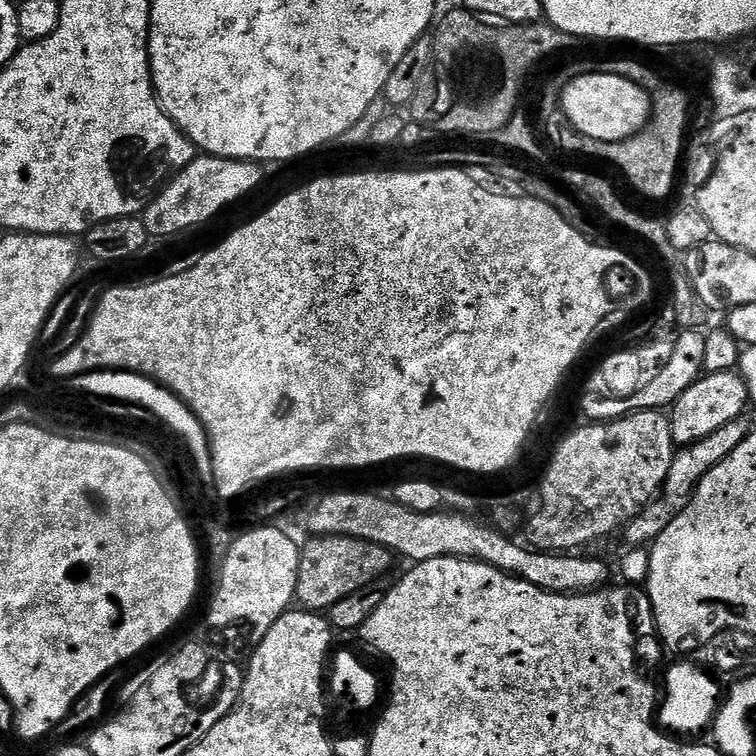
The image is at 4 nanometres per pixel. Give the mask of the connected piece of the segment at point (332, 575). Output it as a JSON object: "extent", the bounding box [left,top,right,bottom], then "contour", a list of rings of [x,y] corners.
{"extent":[296,536,394,613],"contour":[[[314,536],[307,542],[308,545],[300,548],[296,600],[301,609],[309,612],[323,613],[342,598],[362,591],[394,561],[394,554],[389,548],[349,536]]]}

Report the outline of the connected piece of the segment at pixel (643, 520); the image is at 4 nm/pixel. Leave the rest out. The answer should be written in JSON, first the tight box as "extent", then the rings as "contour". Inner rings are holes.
{"extent":[622,419,750,545],"contour":[[[743,419],[735,420],[722,426],[722,430],[714,430],[714,434],[709,434],[707,438],[677,447],[676,454],[672,457],[670,470],[666,474],[664,484],[656,493],[656,497],[622,529],[622,535],[629,540],[627,542],[629,545],[651,545],[652,541],[658,538],[658,534],[662,534],[662,530],[666,530],[668,523],[688,505],[693,490],[700,485],[702,478],[706,478],[706,474],[710,474],[710,470],[714,466],[718,466],[718,462],[730,458],[730,454],[734,454],[734,450],[738,450],[738,446],[742,446],[742,442],[750,431],[749,425],[746,426],[744,423]]]}

